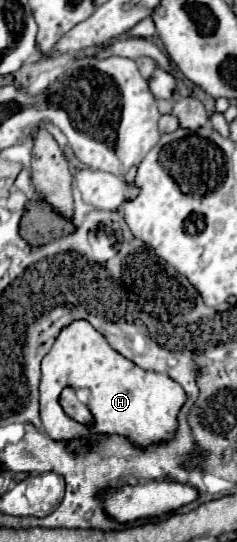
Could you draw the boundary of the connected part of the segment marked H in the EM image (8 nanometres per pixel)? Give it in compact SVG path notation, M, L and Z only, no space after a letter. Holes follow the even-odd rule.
M73 320L59 332L53 348L41 362L41 370L41 422L45 426L45 434L49 438L67 440L69 452L87 450L91 438L103 434L123 436L141 448L163 444L175 434L177 414L187 400L181 384L165 374L143 370L131 360L123 358L87 320ZM65 386L91 388L89 410L95 416L95 426L91 430L67 418L59 406L59 394Z

